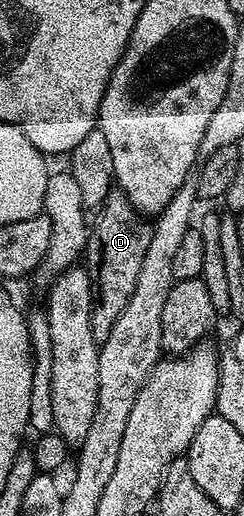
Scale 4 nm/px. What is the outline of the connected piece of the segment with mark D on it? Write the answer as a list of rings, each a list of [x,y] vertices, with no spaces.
[[[115,188],[97,211],[97,217],[89,230],[85,251],[85,269],[91,277],[91,311],[89,328],[93,328],[93,340],[102,344],[113,332],[117,316],[125,312],[133,288],[137,288],[137,272],[141,272],[141,260],[145,260],[145,248],[149,248],[152,223],[136,210],[123,191]]]

